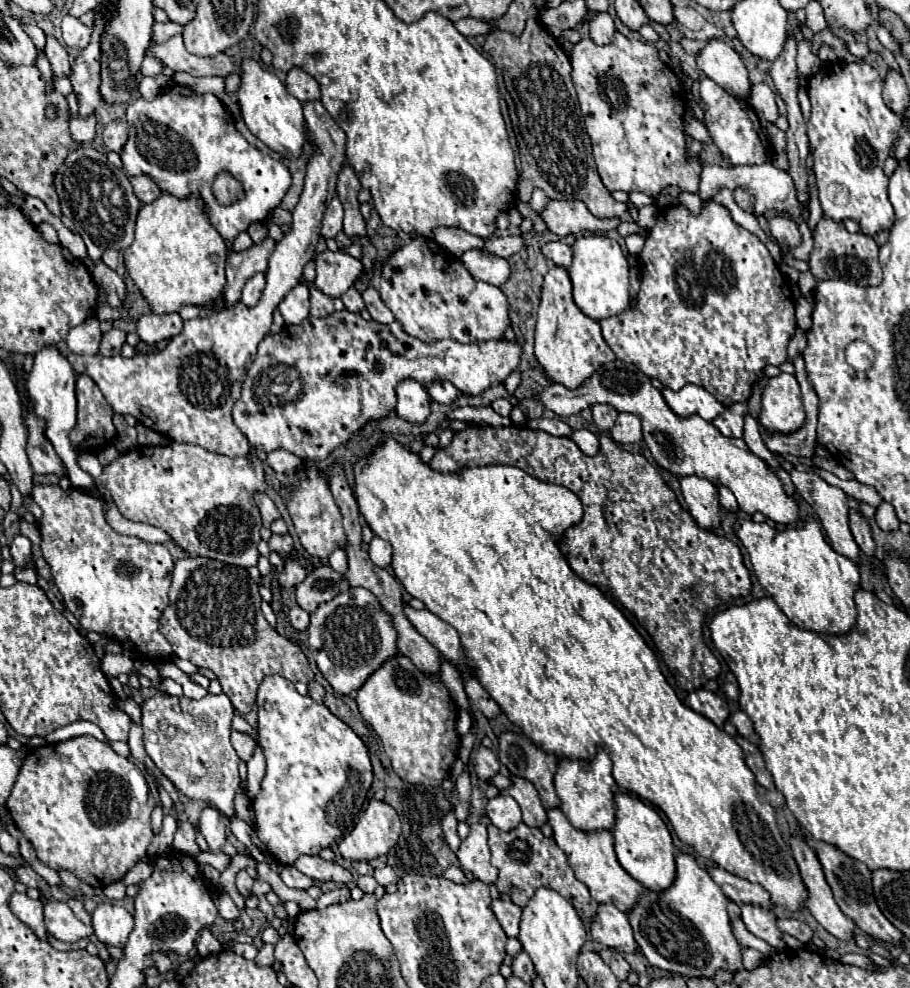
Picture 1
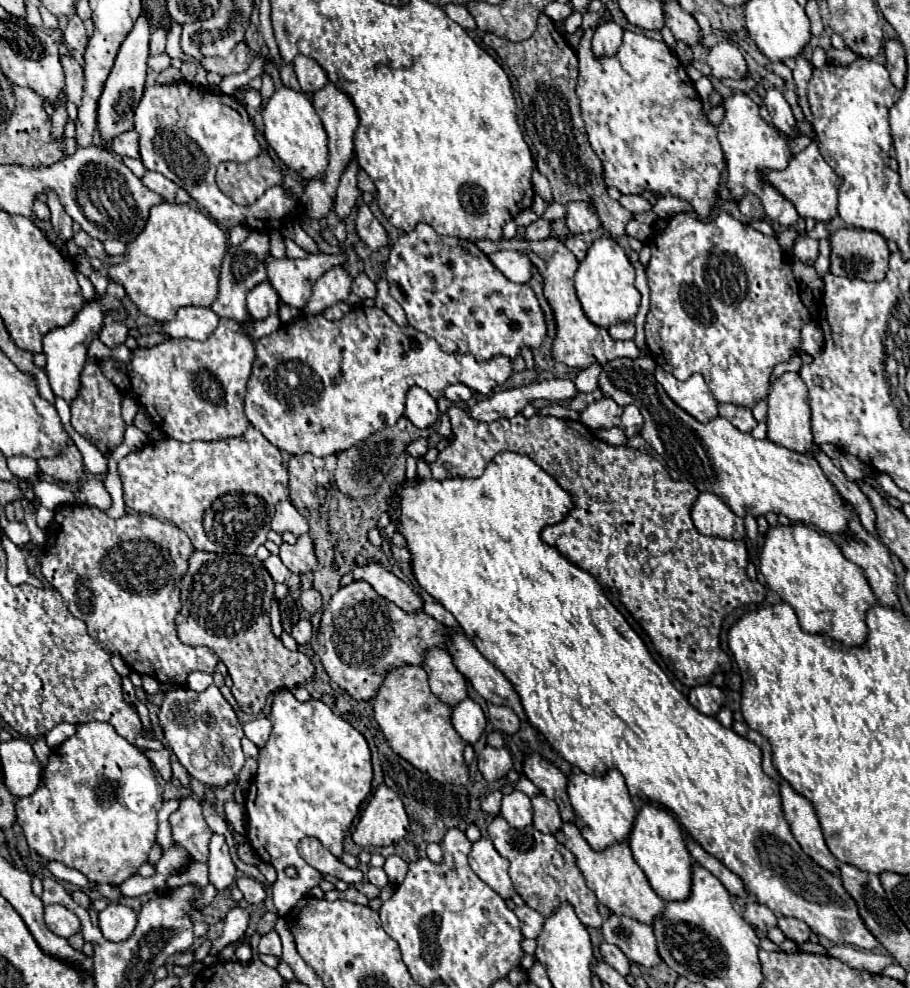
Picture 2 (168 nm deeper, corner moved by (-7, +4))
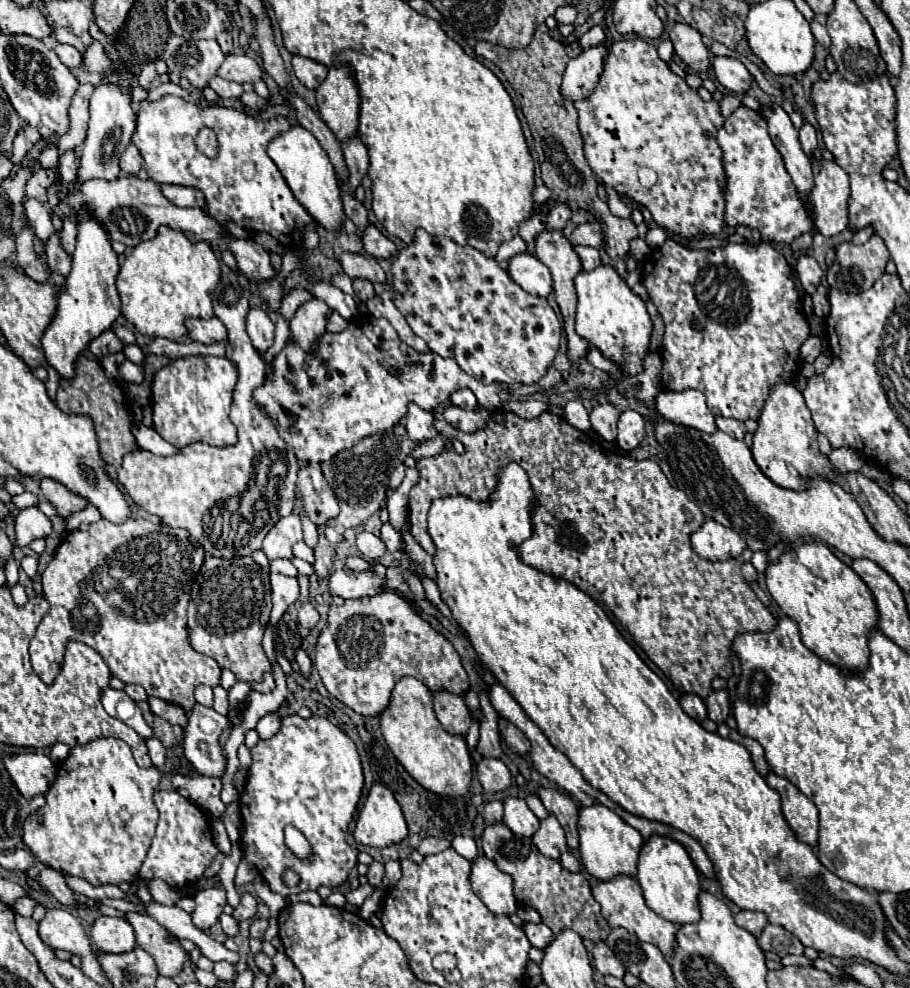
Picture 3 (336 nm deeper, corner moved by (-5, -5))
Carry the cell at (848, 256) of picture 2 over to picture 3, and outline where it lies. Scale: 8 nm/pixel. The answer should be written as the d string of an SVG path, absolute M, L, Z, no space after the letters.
M872 235L864 245L852 245L852 243L844 241L836 247L836 261L828 267L826 281L830 287L836 287L844 293L862 293L862 291L870 289L876 283L876 279L882 277L888 261L890 261L890 253L884 245L882 237L878 237L878 235Z

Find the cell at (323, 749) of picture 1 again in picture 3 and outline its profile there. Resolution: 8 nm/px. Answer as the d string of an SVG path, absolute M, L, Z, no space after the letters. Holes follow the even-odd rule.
M286 715L282 719L282 727L276 733L276 737L258 741L256 747L250 749L252 753L252 765L248 769L248 779L246 787L240 793L240 815L244 823L244 833L242 833L242 855L260 871L260 875L266 879L270 889L274 893L280 893L282 897L298 895L302 891L318 889L322 885L326 887L340 887L346 883L350 871L358 865L358 849L348 843L348 823L354 817L356 805L362 795L364 779L362 779L362 767L360 767L360 757L356 751L354 741L340 731L336 725L332 725L324 717L310 717L302 719L298 715ZM294 825L302 835L308 839L312 847L312 855L308 859L296 857L288 845L284 843L284 827ZM286 869L292 869L298 873L300 883L290 889L284 881L282 875Z

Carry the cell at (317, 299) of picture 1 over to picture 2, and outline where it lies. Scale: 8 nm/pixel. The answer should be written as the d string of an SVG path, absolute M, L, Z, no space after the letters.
M338 302L336 306L326 308L322 314L324 314L324 318L328 318L328 320L336 320L336 318L342 318L344 314L348 314L348 310L350 310L350 306L348 306L346 302Z

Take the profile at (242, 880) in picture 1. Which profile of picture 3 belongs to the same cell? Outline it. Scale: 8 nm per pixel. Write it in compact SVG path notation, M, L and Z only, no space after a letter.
M242 895L242 901L238 907L234 907L234 913L232 917L236 921L246 921L246 919L252 919L256 915L256 899L252 895Z

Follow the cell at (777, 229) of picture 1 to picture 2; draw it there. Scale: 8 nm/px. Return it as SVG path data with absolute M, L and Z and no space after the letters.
M798 234L794 242L794 256L806 264L812 264L818 256L818 240L810 238L808 234Z

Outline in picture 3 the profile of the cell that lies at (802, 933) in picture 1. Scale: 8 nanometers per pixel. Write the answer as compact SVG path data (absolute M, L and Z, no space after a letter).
M770 923L764 927L762 935L758 937L758 945L764 951L772 951L780 957L784 957L784 955L802 955L804 953L804 945L800 943L800 939L796 935L792 935L784 927L770 925Z

